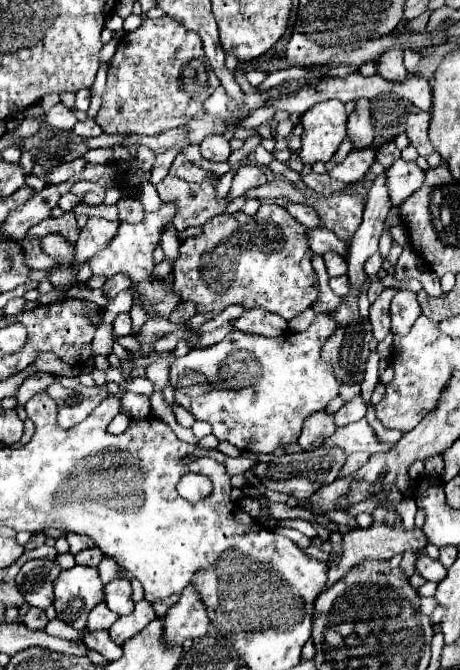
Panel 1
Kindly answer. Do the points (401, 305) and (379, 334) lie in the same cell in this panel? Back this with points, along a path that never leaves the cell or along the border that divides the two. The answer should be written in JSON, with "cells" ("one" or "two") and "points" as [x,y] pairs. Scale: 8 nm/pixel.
{"cells":"two","points":[[391,332],[390,304],[393,300],[395,290]]}

